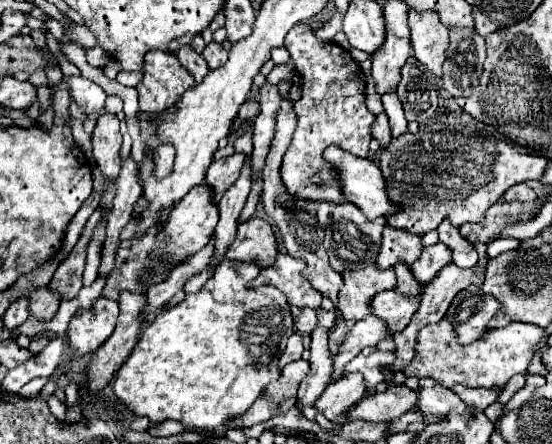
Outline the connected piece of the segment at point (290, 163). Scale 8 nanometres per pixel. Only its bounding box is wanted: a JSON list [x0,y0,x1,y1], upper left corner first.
[281,23,375,203]

